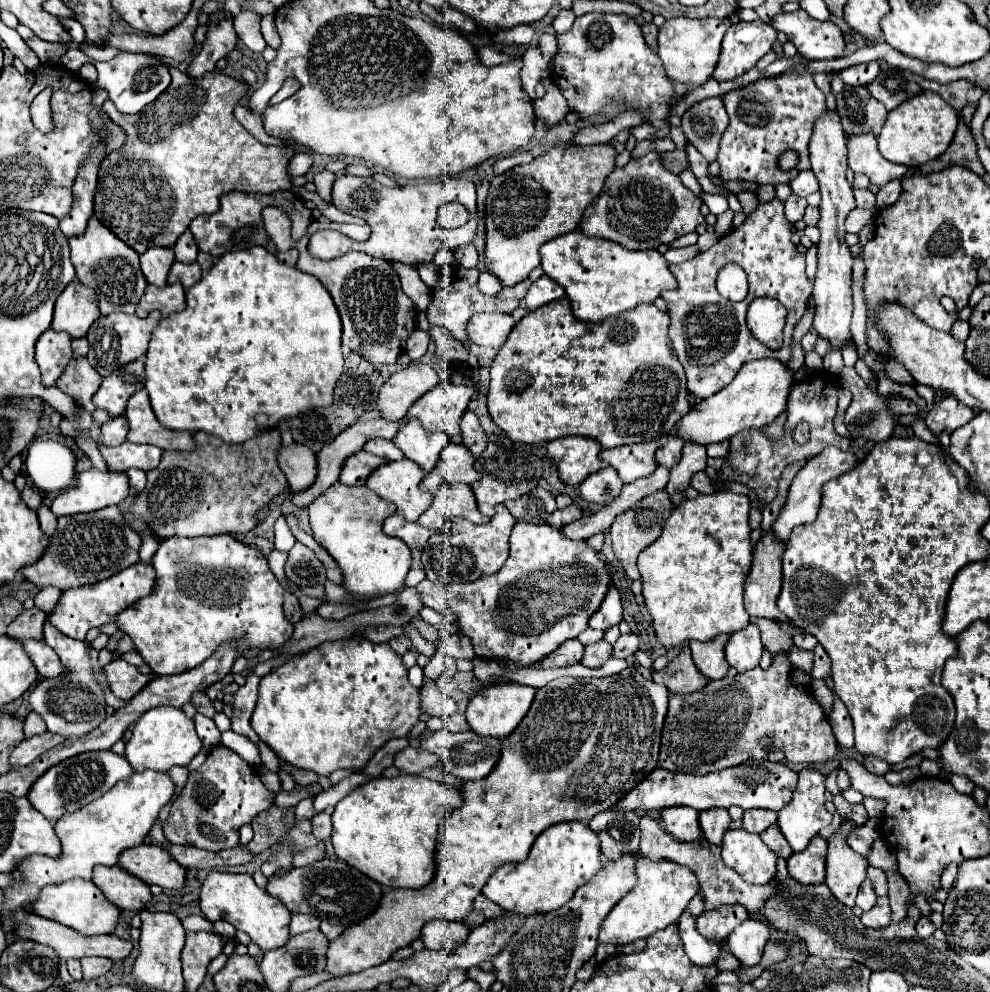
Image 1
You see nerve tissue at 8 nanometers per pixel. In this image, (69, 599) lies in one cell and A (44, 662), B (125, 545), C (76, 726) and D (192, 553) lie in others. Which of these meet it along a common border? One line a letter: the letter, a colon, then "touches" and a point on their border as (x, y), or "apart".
A: apart
B: touches (101, 579)
C: touches (63, 633)
D: touches (141, 597)

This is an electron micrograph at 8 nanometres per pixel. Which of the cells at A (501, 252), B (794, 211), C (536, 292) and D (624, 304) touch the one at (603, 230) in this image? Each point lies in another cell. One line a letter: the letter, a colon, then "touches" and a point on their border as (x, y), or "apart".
A: touches (594, 199)
B: apart
C: apart
D: touches (614, 242)

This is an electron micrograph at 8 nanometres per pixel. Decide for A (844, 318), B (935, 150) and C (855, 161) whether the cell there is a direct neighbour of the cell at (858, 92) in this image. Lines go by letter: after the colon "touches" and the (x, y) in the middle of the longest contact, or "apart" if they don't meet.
A: touches (840, 122)
B: touches (883, 125)
C: touches (863, 133)

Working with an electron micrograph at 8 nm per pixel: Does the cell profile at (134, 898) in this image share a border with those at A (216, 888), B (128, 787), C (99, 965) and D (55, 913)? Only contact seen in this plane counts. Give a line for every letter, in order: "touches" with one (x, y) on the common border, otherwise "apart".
A: apart
B: touches (98, 866)
C: apart
D: touches (104, 895)

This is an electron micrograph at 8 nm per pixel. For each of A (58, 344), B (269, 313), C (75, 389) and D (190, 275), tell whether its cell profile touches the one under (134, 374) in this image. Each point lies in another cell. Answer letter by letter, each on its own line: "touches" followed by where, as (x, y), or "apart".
A: apart
B: touches (144, 372)
C: touches (94, 393)
D: apart

